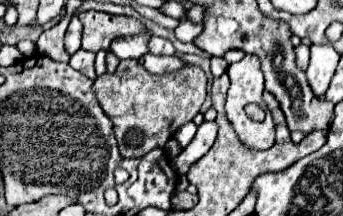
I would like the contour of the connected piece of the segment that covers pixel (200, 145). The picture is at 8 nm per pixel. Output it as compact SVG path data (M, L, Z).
M203 122L197 128L197 134L195 134L193 142L173 160L173 166L175 166L179 176L183 176L185 170L189 170L191 164L195 164L197 160L209 151L209 148L215 142L215 136L217 136L217 124L215 122Z

